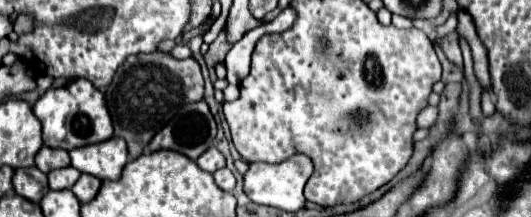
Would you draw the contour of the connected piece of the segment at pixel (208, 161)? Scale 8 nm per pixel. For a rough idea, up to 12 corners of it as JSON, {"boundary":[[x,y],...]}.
{"boundary":[[208,148],[196,164],[206,172],[226,166],[218,148]]}

